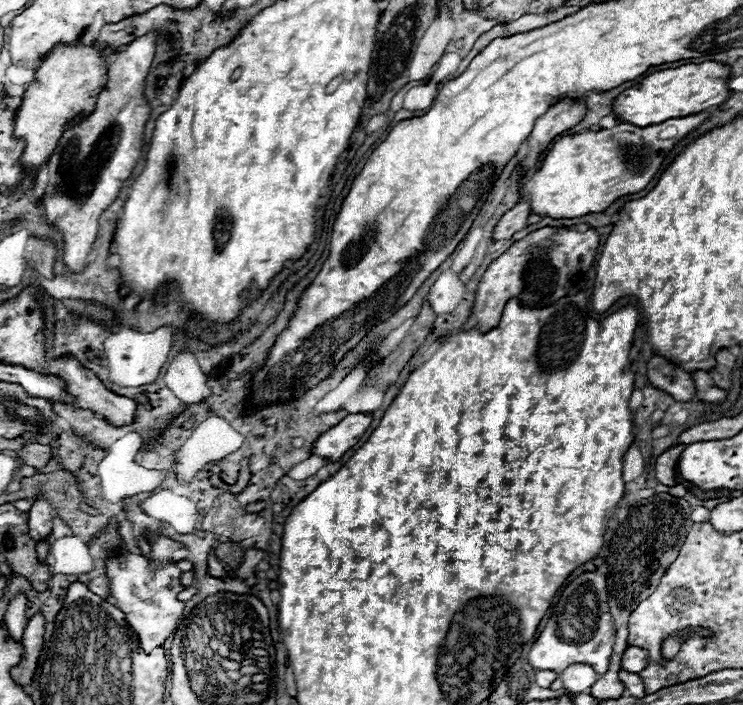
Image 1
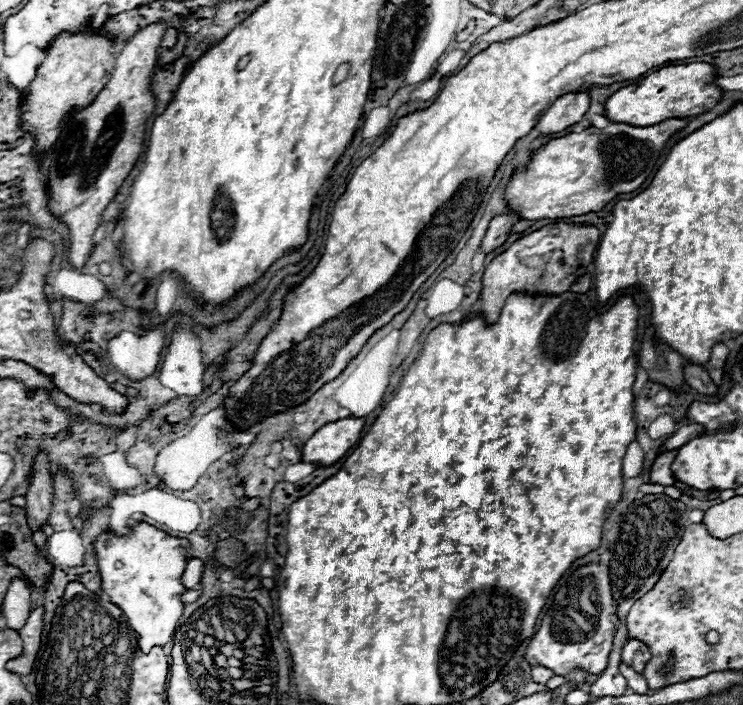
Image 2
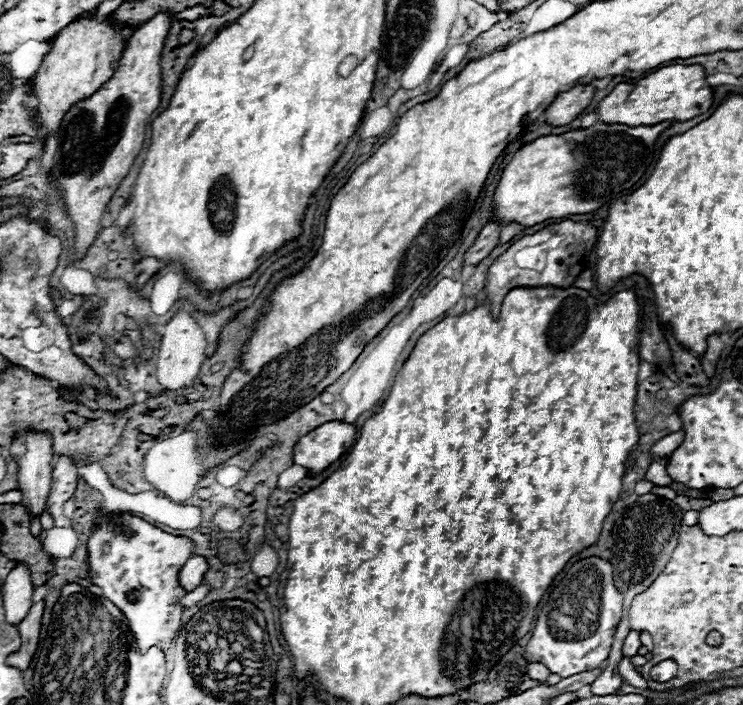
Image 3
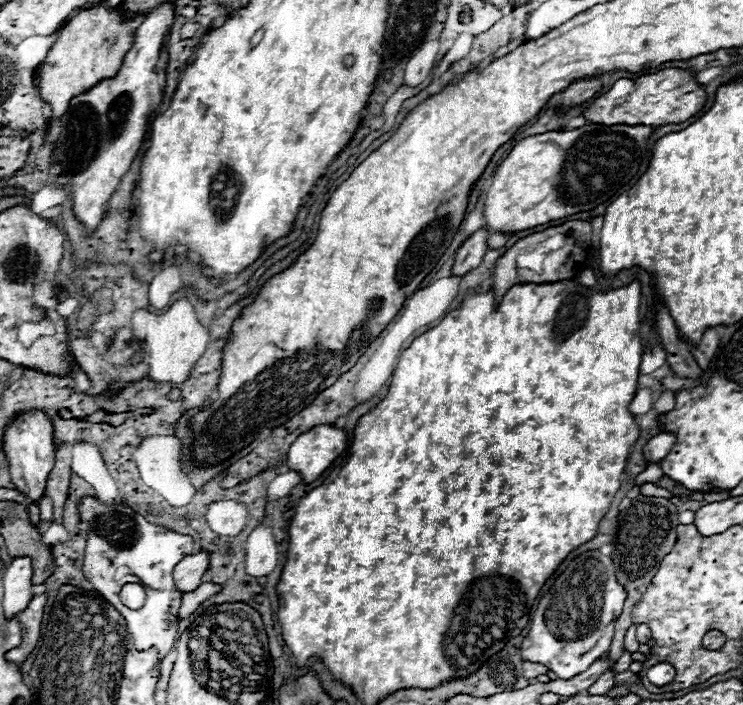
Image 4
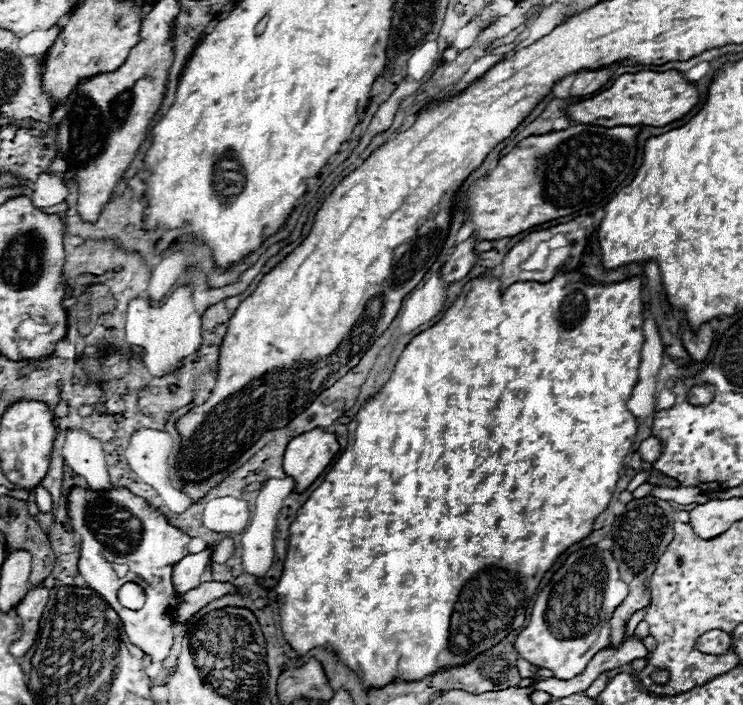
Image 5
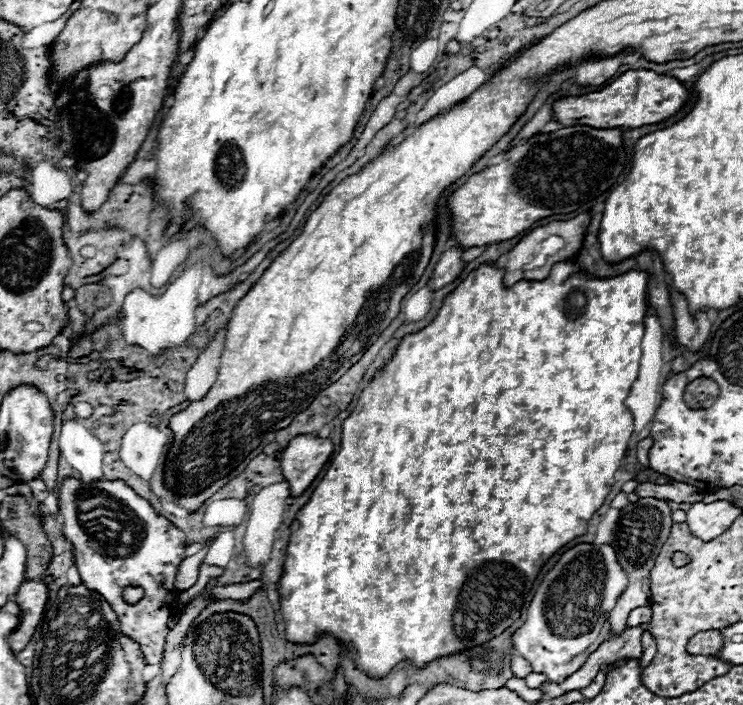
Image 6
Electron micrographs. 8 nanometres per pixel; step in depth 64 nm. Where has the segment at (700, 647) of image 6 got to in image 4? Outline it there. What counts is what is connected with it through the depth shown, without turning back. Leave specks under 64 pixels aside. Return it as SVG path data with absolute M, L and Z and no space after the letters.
M710 630L710 632L702 638L702 646L704 646L706 650L720 650L724 644L726 644L726 636L724 636L722 632L718 632L718 630Z

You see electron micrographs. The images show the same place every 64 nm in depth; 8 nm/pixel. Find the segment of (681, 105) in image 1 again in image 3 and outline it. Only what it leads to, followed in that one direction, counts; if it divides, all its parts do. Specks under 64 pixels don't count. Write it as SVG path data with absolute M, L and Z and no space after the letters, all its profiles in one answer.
M666 66L640 78L636 82L618 84L606 98L598 102L594 114L604 124L626 124L626 126L654 126L660 122L684 122L698 114L704 114L712 106L712 88L704 82L702 66Z

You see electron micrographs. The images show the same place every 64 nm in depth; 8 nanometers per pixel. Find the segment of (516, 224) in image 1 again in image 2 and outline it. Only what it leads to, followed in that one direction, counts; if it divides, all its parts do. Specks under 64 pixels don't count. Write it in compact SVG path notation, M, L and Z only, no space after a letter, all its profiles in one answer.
M500 214L500 216L496 216L496 218L488 224L486 236L482 238L482 244L480 244L480 252L490 254L494 248L502 246L504 240L508 238L510 226L512 226L516 220L518 220L516 214Z

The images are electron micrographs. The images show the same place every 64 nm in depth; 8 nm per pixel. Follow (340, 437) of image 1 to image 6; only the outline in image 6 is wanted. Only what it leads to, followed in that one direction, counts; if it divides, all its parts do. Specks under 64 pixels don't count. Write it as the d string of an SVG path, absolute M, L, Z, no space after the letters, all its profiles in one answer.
M298 436L282 454L282 476L290 486L290 496L300 496L324 468L334 452L334 444L328 438Z

